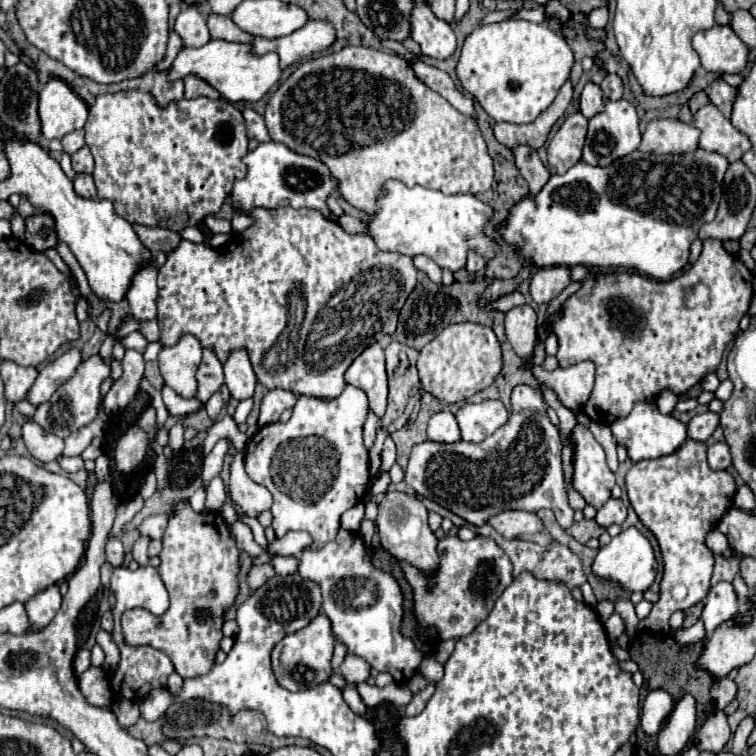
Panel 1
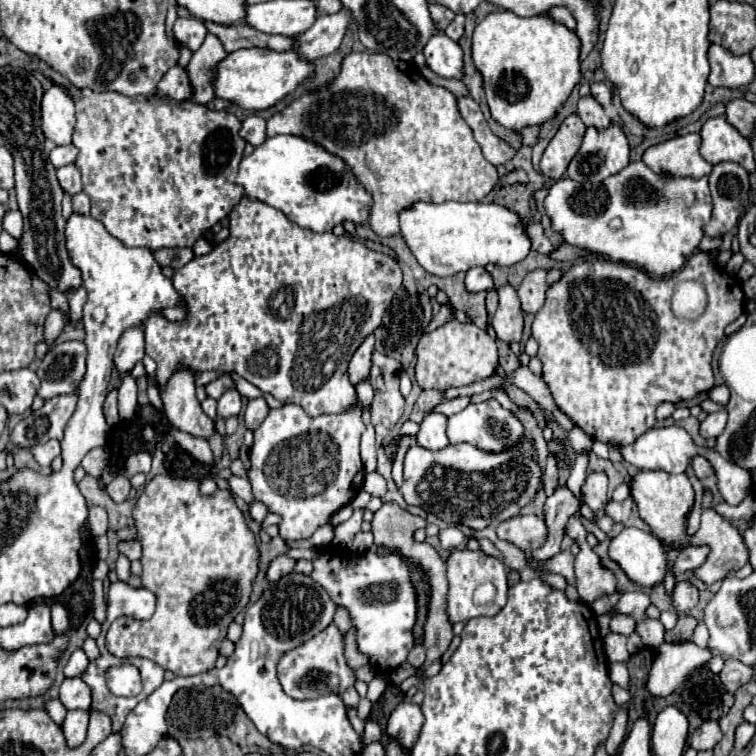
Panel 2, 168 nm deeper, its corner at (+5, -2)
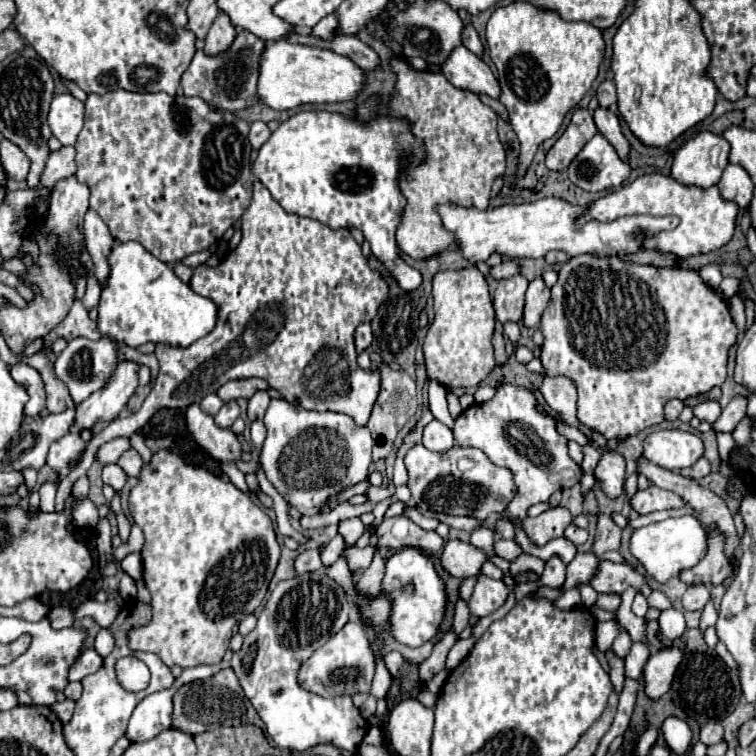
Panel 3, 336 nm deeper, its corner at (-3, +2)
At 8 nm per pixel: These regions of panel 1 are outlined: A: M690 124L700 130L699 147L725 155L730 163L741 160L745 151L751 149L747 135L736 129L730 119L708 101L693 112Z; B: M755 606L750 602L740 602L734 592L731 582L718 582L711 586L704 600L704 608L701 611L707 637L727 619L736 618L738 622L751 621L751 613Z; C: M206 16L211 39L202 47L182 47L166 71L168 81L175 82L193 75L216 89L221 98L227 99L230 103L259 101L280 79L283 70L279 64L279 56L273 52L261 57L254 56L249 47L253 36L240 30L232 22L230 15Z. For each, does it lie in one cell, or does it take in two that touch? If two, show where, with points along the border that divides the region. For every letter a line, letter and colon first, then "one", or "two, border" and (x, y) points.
A: one
B: one
C: two, border (211, 38), (221, 38), (223, 40), (248, 44)

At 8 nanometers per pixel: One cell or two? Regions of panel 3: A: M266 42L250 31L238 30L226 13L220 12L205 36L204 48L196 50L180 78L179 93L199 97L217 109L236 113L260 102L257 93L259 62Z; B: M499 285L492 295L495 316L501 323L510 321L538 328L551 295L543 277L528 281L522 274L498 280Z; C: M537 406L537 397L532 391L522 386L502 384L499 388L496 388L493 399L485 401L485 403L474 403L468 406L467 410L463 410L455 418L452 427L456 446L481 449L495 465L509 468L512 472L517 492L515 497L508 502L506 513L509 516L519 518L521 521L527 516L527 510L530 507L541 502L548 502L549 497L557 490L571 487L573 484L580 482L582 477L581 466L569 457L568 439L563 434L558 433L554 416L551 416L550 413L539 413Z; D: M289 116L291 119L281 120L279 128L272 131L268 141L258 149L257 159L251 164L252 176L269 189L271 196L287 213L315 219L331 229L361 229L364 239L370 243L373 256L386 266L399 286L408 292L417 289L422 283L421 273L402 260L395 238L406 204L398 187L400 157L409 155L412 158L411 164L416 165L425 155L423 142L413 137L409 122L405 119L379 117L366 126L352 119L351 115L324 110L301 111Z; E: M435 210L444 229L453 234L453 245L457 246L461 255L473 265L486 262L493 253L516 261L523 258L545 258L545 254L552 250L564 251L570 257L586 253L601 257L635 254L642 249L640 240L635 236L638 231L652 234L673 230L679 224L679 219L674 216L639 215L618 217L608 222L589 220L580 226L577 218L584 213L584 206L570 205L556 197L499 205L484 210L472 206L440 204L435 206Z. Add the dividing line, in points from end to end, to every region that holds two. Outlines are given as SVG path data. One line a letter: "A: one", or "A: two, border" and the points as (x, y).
A: two, border (238, 30), (231, 44), (223, 52), (209, 55), (201, 50)
B: two, border (529, 281), (523, 297), (522, 320)
C: one
D: one
E: one

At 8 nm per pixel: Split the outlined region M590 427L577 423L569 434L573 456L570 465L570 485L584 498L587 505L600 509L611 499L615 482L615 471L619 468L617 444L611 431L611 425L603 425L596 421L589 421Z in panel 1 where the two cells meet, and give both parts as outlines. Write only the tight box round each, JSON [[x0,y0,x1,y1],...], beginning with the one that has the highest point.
[[589,421,619,472],[569,422,617,510]]

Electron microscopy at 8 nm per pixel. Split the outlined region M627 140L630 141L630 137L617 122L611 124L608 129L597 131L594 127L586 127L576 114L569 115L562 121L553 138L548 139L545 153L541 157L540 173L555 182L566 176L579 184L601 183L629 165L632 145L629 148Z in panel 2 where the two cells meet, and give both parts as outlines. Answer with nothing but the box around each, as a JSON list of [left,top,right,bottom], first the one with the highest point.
[[540,114,587,182],[565,122,632,184]]

